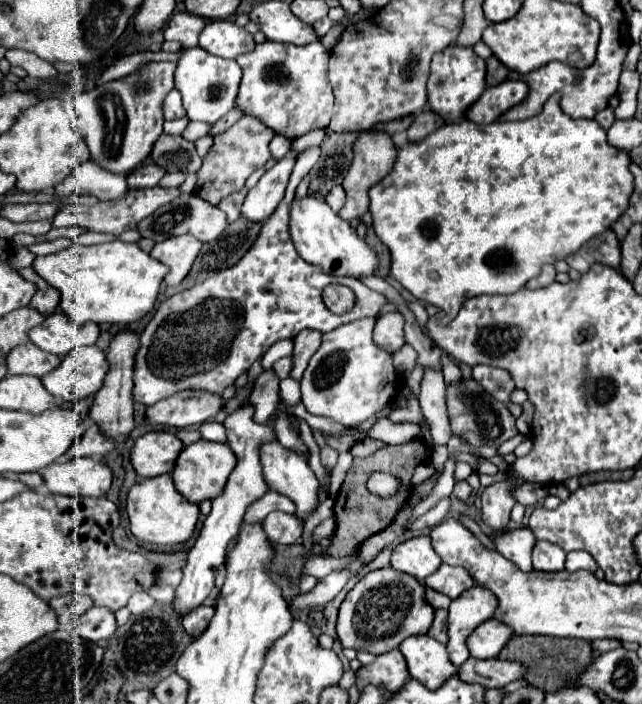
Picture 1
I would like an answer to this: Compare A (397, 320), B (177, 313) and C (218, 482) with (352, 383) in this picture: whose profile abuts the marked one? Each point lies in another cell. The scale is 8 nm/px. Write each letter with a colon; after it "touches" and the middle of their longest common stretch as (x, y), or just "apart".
A: touches (374, 341)
B: touches (348, 322)
C: apart

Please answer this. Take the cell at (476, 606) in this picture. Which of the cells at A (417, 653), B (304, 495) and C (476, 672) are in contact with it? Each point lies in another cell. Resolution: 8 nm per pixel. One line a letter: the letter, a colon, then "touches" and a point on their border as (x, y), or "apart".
A: touches (449, 658)
B: apart
C: touches (464, 662)

